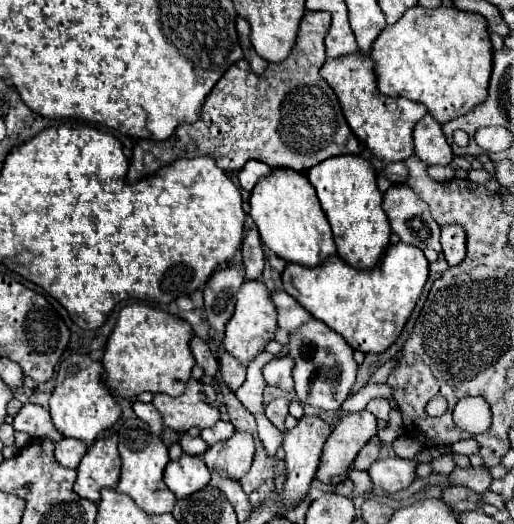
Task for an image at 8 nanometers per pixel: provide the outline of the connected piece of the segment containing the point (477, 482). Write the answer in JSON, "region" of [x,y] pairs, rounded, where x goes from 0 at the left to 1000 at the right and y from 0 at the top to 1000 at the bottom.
{"region":[[[911,889],[911,893],[883,893],[883,901],[872,908],[872,920],[868,924],[856,924],[856,931],[868,931],[872,924],[891,924],[891,927],[907,927],[922,939],[946,939],[949,927],[957,920],[957,908],[953,908],[953,897],[949,893],[922,893],[922,889]]]}

